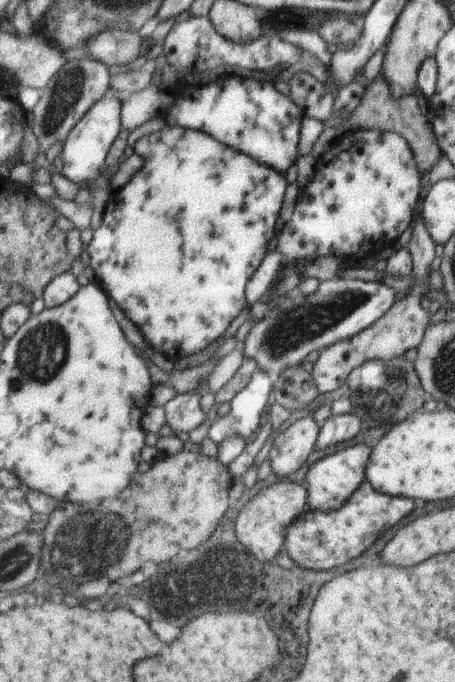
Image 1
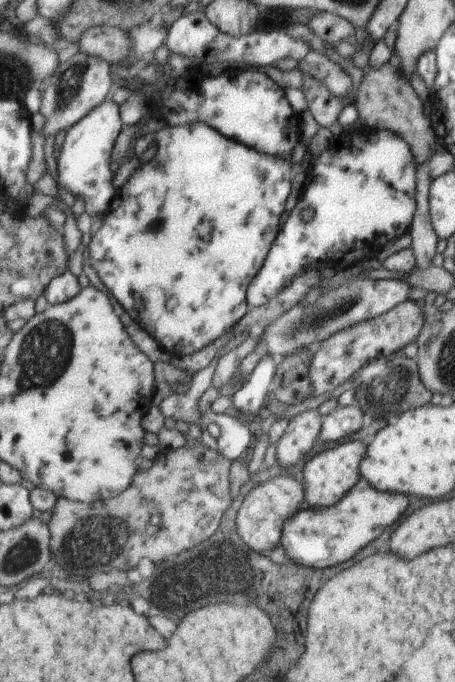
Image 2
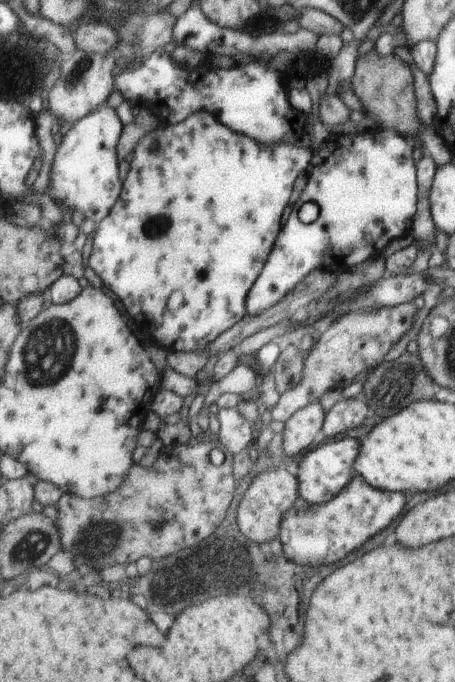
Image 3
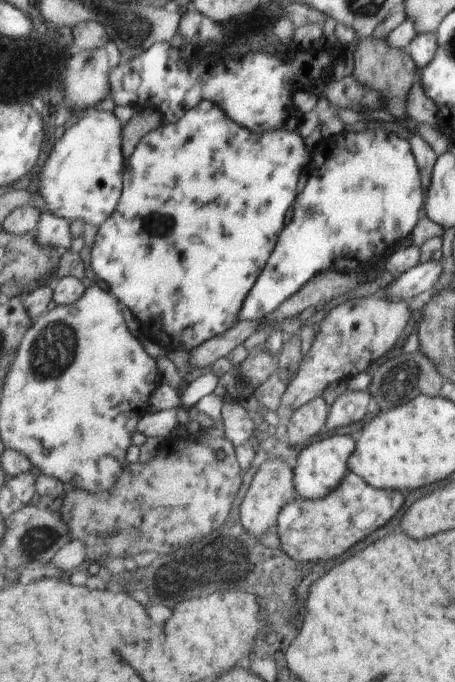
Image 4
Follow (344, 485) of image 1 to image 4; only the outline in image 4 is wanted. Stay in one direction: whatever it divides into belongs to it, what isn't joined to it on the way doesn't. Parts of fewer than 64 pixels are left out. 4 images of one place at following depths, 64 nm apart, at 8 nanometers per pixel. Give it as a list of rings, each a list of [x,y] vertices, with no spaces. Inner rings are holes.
[[[319,436],[315,438],[311,444],[307,444],[305,448],[301,448],[301,452],[297,454],[297,466],[295,466],[295,484],[299,490],[299,496],[305,500],[323,500],[325,496],[329,496],[339,484],[341,480],[347,476],[349,472],[349,458],[355,452],[357,444],[355,438],[351,436]]]

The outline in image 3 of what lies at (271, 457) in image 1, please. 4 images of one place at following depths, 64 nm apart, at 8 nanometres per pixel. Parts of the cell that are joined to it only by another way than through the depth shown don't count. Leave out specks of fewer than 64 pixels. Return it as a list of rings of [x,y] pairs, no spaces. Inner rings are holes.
[[[319,402],[307,404],[305,408],[297,410],[285,422],[285,428],[281,432],[283,456],[289,458],[289,456],[305,454],[307,450],[311,450],[323,438],[321,436],[323,420],[325,420],[325,412],[321,410]]]

